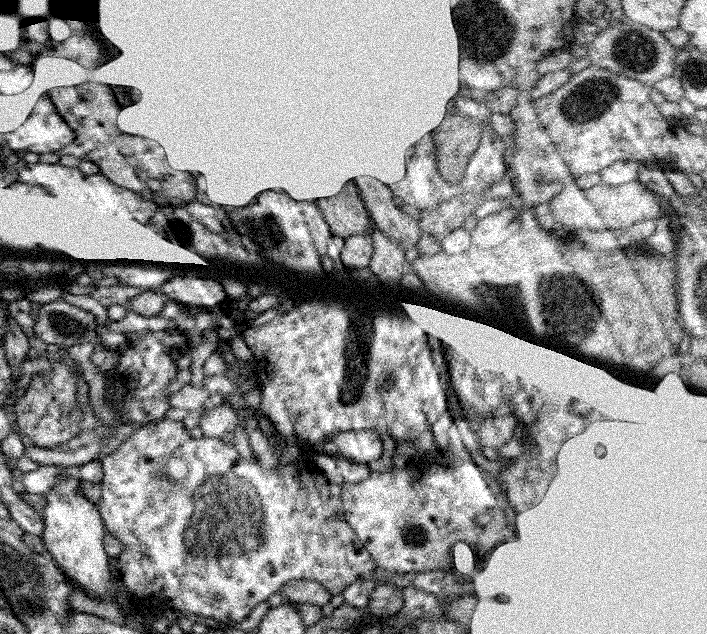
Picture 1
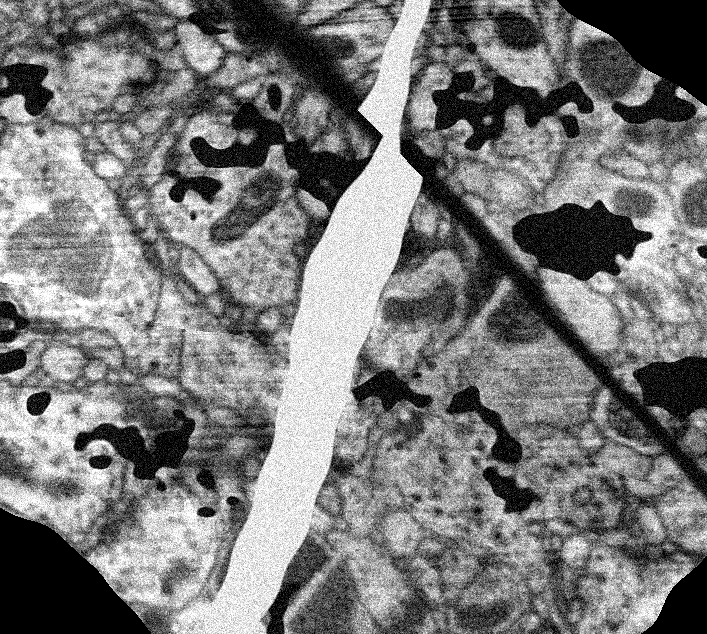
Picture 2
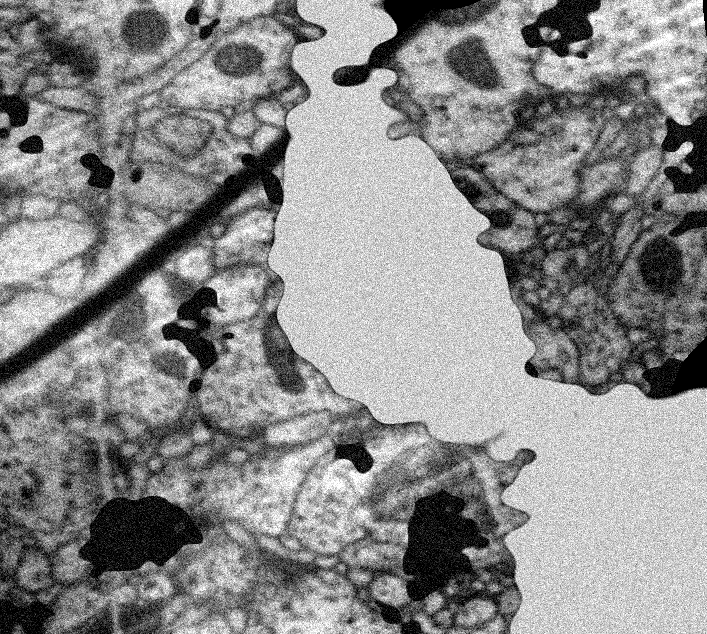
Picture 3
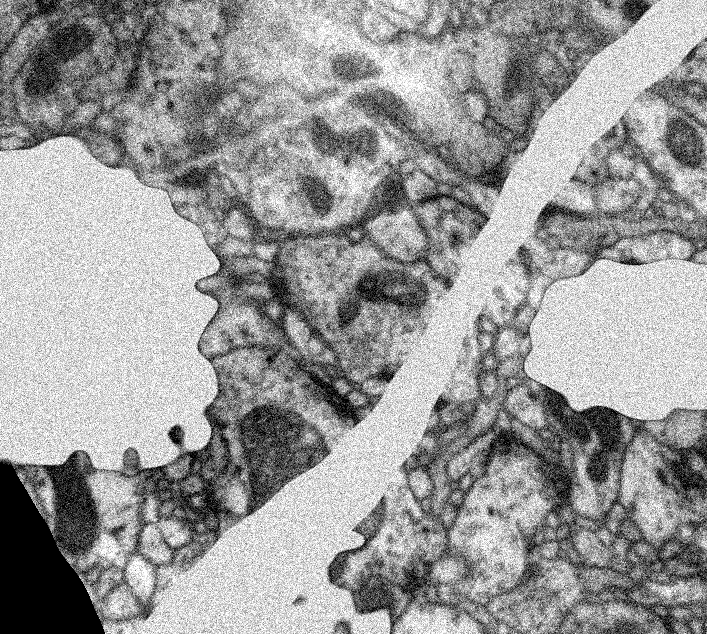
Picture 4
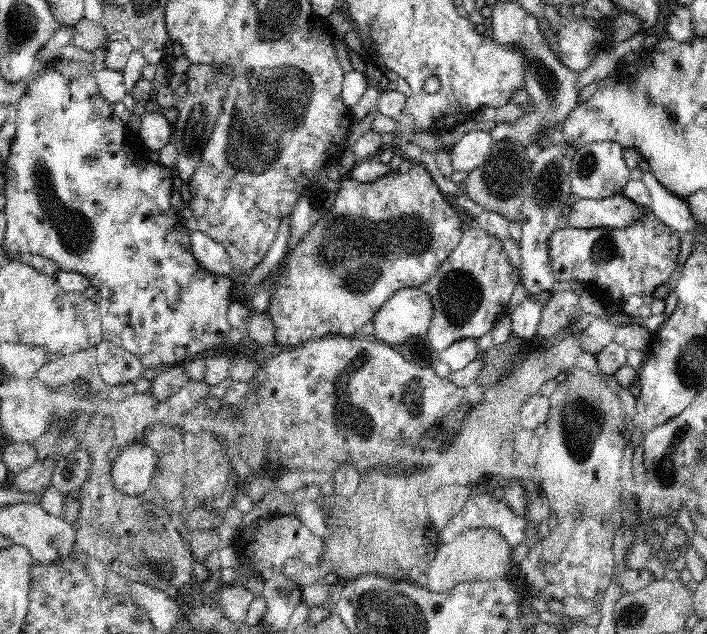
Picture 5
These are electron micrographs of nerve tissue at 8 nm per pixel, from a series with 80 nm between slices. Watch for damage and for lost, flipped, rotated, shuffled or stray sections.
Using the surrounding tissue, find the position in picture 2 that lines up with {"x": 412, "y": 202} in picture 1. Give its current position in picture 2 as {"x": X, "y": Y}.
{"x": 455, "y": 147}

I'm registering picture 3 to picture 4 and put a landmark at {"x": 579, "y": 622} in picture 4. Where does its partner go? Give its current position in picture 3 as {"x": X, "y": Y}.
{"x": 633, "y": 297}

